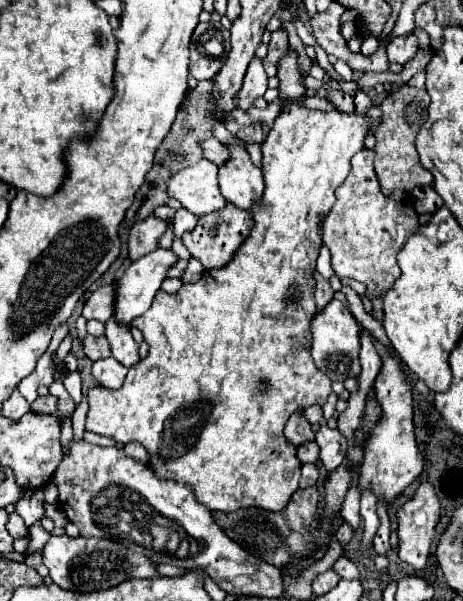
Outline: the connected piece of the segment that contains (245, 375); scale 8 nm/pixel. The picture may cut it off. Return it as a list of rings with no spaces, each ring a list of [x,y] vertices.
[[[289,47],[289,51],[279,59],[277,63],[277,79],[279,79],[279,97],[285,99],[285,107],[281,109],[279,117],[275,119],[269,135],[265,137],[265,141],[261,143],[261,153],[263,153],[263,179],[265,179],[265,191],[261,201],[257,201],[251,207],[251,217],[253,217],[253,227],[249,231],[249,237],[241,243],[241,247],[235,251],[233,259],[221,267],[221,269],[211,269],[211,271],[203,271],[203,277],[197,283],[191,285],[183,285],[175,295],[167,295],[163,291],[159,291],[155,295],[155,301],[151,305],[149,311],[145,311],[141,317],[133,319],[133,327],[137,327],[143,337],[145,343],[149,345],[149,355],[145,359],[141,359],[133,369],[129,369],[125,383],[113,391],[113,389],[105,389],[101,385],[91,387],[87,391],[87,399],[89,399],[89,413],[87,413],[87,425],[85,429],[97,435],[109,435],[113,437],[117,443],[131,443],[137,441],[141,443],[149,455],[151,455],[151,469],[161,475],[161,477],[173,477],[179,481],[185,481],[193,487],[193,493],[197,497],[197,501],[205,507],[209,507],[211,511],[233,511],[233,509],[241,509],[241,507],[261,507],[267,511],[281,511],[285,509],[285,505],[289,503],[291,495],[299,489],[299,477],[301,477],[301,463],[297,459],[297,449],[293,445],[289,445],[285,441],[283,429],[287,425],[287,419],[309,407],[309,405],[325,405],[327,397],[331,395],[331,381],[329,377],[325,377],[325,373],[321,373],[315,365],[313,359],[309,357],[309,317],[315,311],[315,301],[313,301],[313,289],[315,289],[315,279],[313,279],[313,269],[315,269],[315,261],[321,249],[321,229],[319,229],[319,213],[327,215],[333,207],[335,201],[335,189],[341,185],[341,181],[345,181],[345,177],[349,175],[351,169],[351,157],[363,149],[363,139],[365,135],[377,125],[379,121],[379,107],[373,105],[369,109],[367,115],[355,115],[355,113],[344,113],[342,111],[311,111],[303,105],[305,99],[305,77],[307,73],[299,67],[297,63],[297,51]]]

